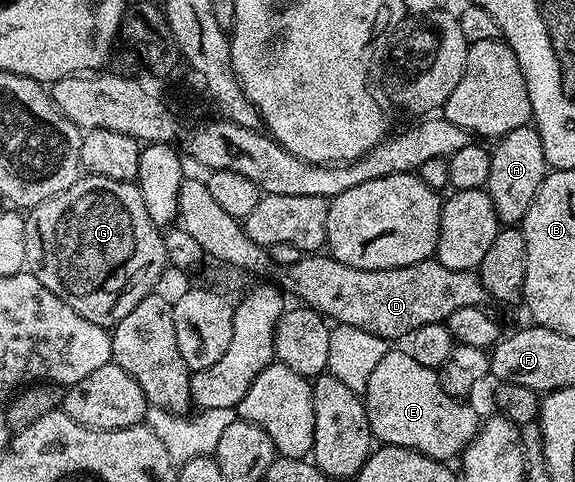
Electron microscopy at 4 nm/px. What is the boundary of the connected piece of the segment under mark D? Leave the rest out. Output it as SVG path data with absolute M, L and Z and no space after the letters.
M305 254L302 255L299 262L295 262L295 266L284 268L274 264L271 276L274 281L281 280L277 281L280 287L290 297L292 297L291 295L298 296L301 299L298 301L304 307L313 308L322 316L332 318L338 324L370 331L371 334L381 337L386 342L392 342L396 336L408 337L409 332L419 326L448 321L454 308L481 306L486 303L484 300L487 300L485 286L476 271L447 270L447 266L443 266L435 258L411 266L399 266L391 270L359 270L339 262L334 256L328 254Z

